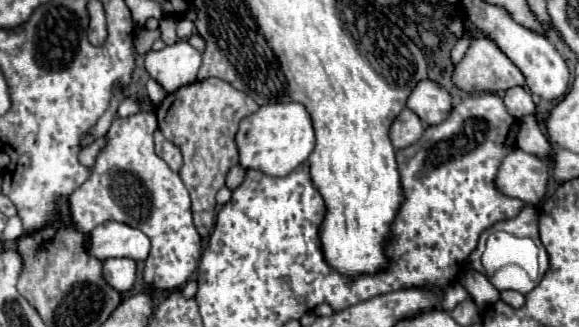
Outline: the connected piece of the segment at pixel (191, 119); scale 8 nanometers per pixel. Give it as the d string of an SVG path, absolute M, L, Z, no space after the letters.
M206 78L196 80L188 86L182 86L174 94L168 94L160 106L156 106L158 128L166 140L176 144L184 156L184 164L180 168L180 178L190 192L194 226L200 238L208 238L214 226L214 208L216 208L216 192L224 186L228 170L238 164L238 146L236 132L242 118L254 114L258 104L250 100L244 92L230 88L224 80Z

